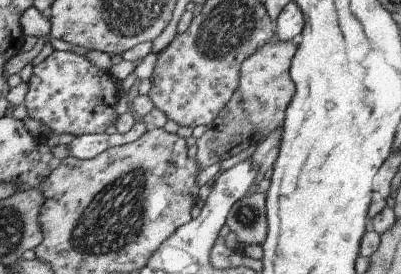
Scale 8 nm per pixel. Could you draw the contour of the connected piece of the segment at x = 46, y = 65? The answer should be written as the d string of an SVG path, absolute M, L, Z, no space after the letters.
M54 50L39 65L33 68L32 76L27 83L28 92L25 96L25 107L28 115L46 123L52 132L73 133L73 135L100 134L115 127L111 123L115 117L116 105L119 101L119 93L116 90L110 71L99 70L83 56L75 52Z

